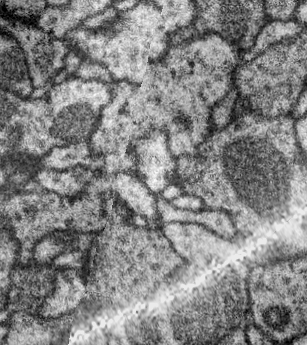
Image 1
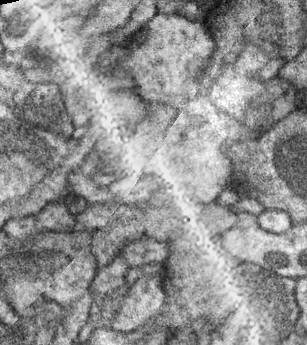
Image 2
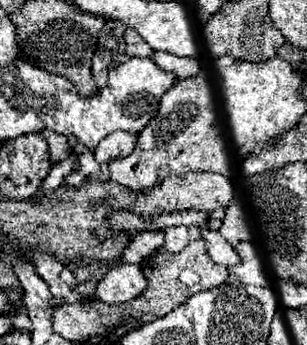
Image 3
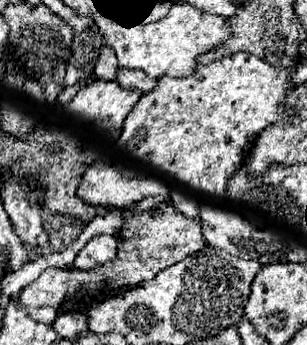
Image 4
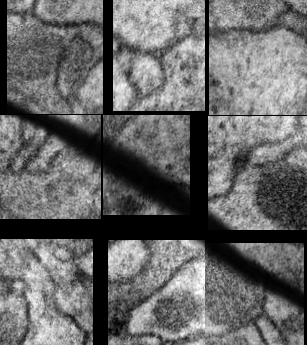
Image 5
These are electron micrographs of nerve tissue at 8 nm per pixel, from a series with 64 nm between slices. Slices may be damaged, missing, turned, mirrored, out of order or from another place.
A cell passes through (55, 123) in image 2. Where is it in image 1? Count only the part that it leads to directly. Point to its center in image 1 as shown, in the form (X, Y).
(2, 61)

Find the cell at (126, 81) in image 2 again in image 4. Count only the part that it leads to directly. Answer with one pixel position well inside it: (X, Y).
(131, 79)

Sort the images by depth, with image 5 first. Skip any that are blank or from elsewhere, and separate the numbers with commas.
5, 3, 4, 1, 2

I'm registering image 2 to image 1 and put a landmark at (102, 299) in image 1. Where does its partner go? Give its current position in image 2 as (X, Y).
(178, 330)

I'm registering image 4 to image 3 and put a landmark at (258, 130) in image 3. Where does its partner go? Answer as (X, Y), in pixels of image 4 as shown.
(266, 133)

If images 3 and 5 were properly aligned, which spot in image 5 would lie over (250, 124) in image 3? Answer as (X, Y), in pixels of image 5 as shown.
(254, 105)

